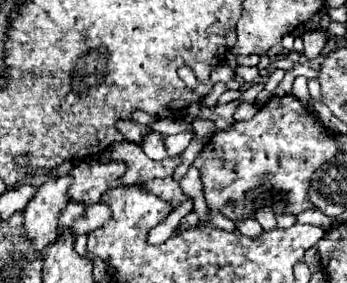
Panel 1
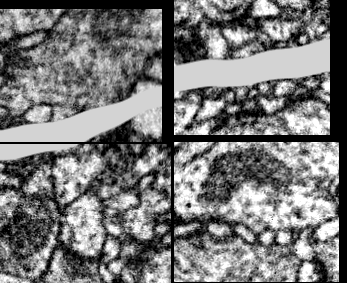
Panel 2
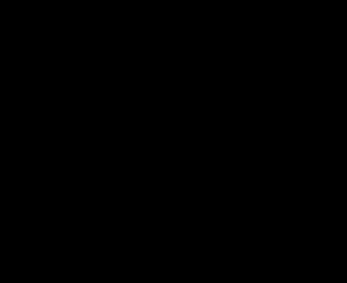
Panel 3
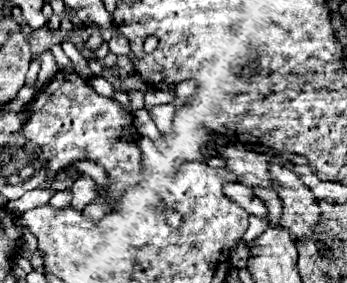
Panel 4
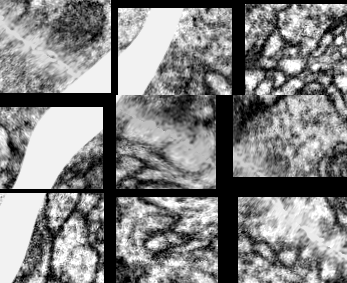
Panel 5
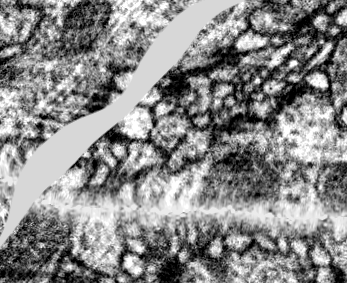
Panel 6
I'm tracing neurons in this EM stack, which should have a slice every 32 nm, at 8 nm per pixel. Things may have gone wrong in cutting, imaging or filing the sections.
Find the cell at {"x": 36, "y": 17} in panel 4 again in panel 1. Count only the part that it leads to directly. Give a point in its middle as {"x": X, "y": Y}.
{"x": 314, "y": 42}

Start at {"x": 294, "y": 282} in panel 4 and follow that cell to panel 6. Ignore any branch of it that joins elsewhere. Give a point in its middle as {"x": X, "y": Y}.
{"x": 96, "y": 243}

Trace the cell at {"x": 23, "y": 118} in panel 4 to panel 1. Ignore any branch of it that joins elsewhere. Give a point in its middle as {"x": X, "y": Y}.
{"x": 346, "y": 143}

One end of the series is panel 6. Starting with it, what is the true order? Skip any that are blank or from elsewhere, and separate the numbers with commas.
6, 2, 5, 1, 4

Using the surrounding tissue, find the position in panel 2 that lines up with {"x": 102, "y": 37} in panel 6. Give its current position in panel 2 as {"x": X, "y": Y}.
{"x": 139, "y": 18}

